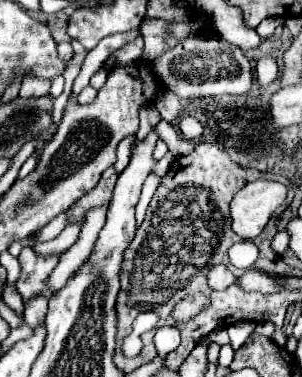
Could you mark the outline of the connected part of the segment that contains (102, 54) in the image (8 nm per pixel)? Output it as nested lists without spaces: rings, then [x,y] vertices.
[[[138,28],[132,30],[132,32],[124,32],[124,34],[112,34],[112,36],[104,38],[96,48],[92,48],[92,50],[86,54],[86,60],[84,60],[84,64],[82,64],[82,70],[80,70],[78,78],[74,80],[72,100],[76,100],[76,96],[80,94],[80,90],[90,84],[90,78],[92,78],[94,72],[104,64],[104,60],[106,60],[114,50],[118,50],[122,44],[134,40],[136,36],[138,36]]]

